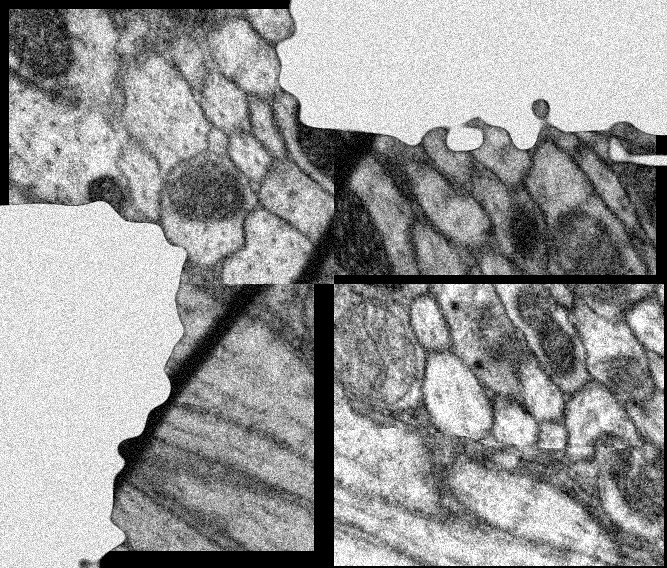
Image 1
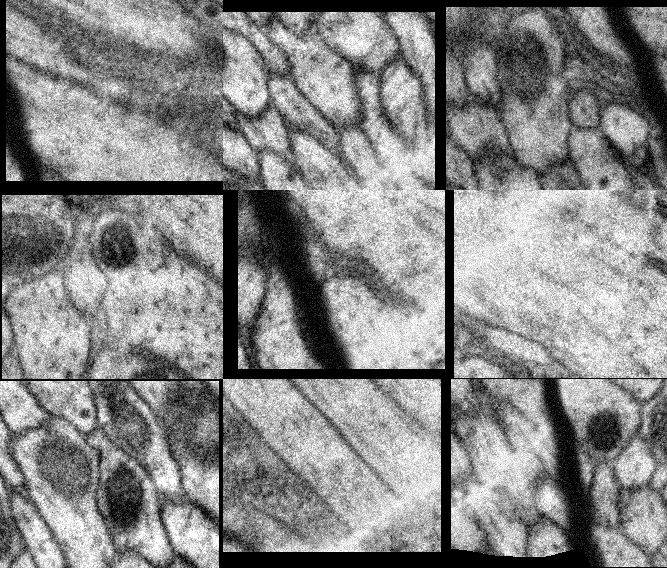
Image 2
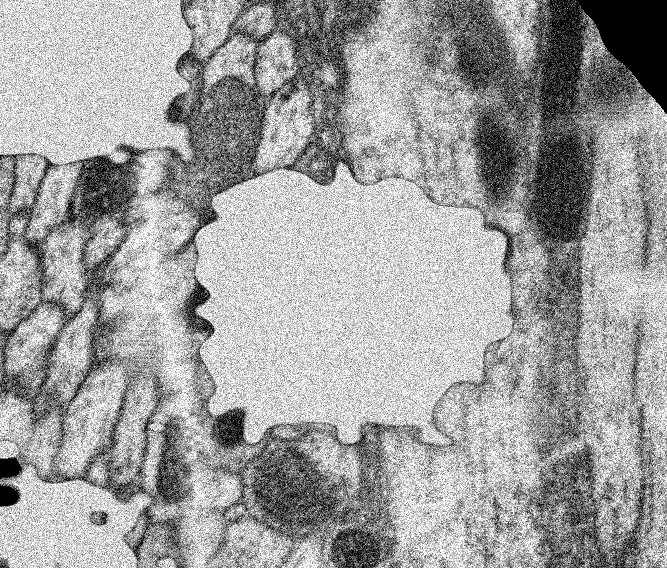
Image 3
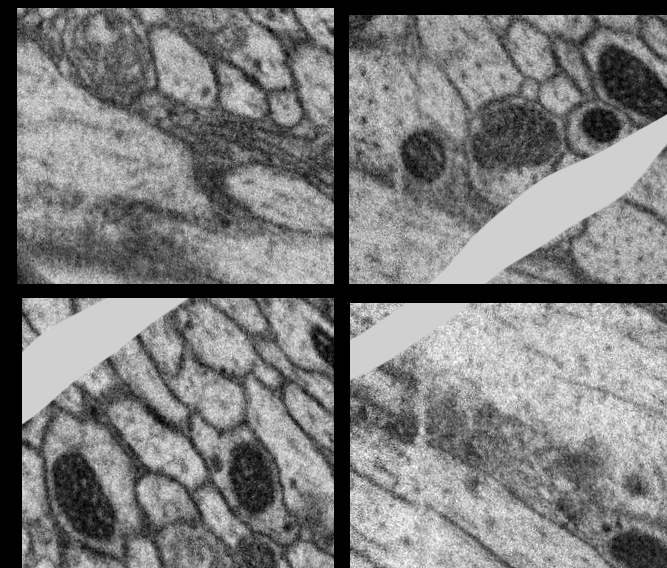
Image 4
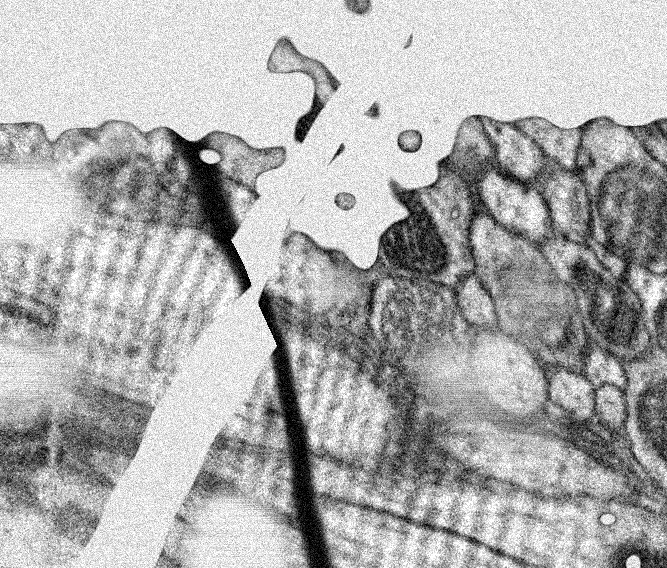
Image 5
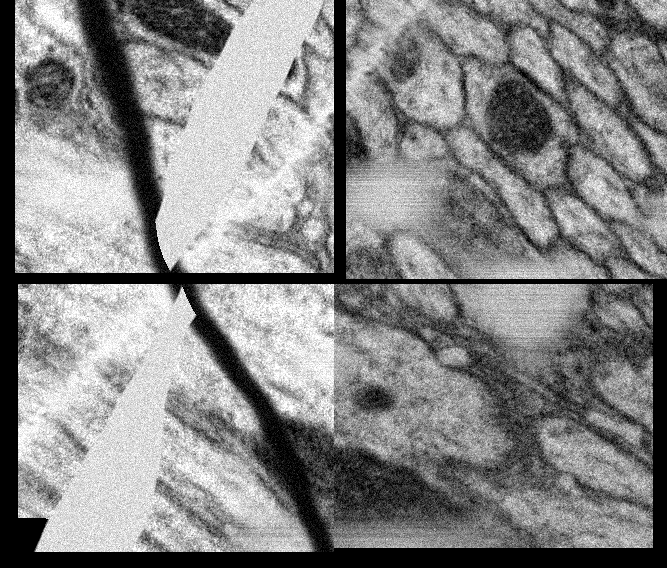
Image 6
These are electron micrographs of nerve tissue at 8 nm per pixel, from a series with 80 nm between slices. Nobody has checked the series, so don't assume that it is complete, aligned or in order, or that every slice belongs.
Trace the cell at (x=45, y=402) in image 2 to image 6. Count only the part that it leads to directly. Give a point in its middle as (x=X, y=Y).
(x=582, y=225)

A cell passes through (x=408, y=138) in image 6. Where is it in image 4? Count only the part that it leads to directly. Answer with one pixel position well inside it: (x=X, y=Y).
(x=165, y=500)

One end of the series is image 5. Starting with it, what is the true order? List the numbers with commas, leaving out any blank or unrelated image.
5, 1, 2, 4, 3, 6

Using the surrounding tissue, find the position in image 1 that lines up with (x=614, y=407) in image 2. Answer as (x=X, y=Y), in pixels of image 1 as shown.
(x=281, y=197)

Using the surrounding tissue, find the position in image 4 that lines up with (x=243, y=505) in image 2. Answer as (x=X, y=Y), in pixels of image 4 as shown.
(x=591, y=480)

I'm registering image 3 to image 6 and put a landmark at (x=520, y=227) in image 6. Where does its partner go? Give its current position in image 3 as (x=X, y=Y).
(x=186, y=109)

